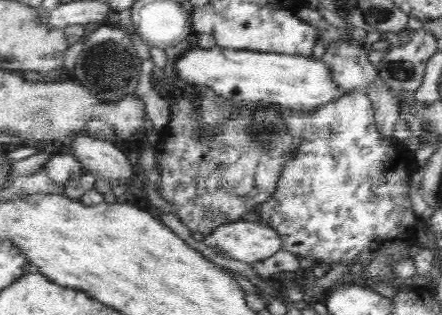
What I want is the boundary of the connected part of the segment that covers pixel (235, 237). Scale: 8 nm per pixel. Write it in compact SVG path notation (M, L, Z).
M242 219L219 226L204 242L211 247L217 245L229 257L249 264L284 250L278 230L263 222L254 223Z

